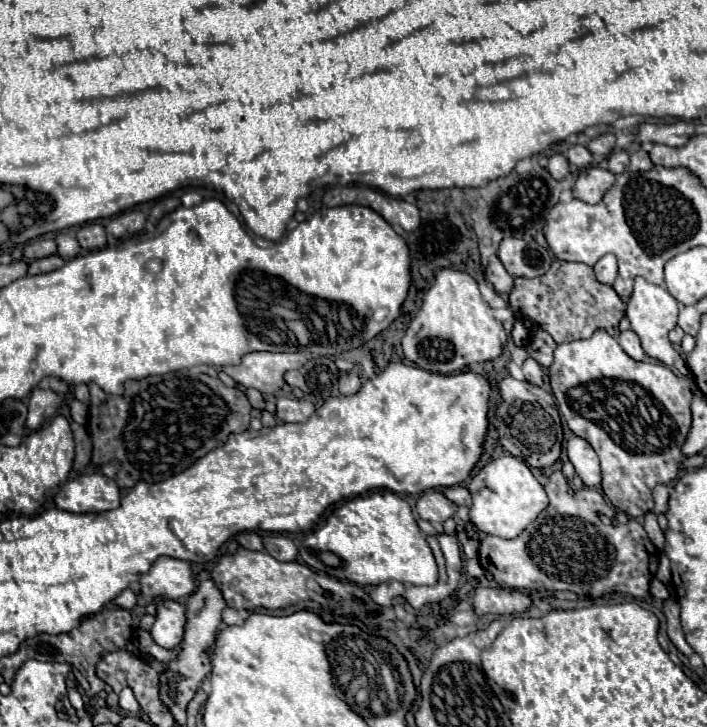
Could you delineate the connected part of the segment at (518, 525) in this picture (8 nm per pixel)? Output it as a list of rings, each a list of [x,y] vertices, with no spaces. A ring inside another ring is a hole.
[[[503,455],[491,463],[487,463],[469,483],[469,491],[473,495],[473,505],[469,511],[471,523],[489,535],[497,535],[503,539],[519,537],[533,519],[541,511],[547,509],[549,499],[543,485],[533,477],[529,465],[523,459],[513,455]]]

